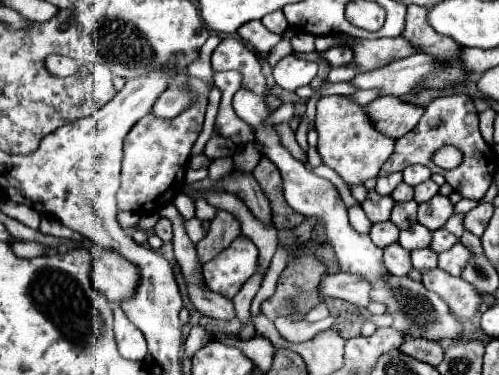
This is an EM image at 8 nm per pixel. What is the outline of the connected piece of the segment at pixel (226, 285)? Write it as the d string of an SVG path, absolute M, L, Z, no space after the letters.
M235 238L229 248L203 266L203 278L209 290L233 298L255 270L257 246L247 238Z

